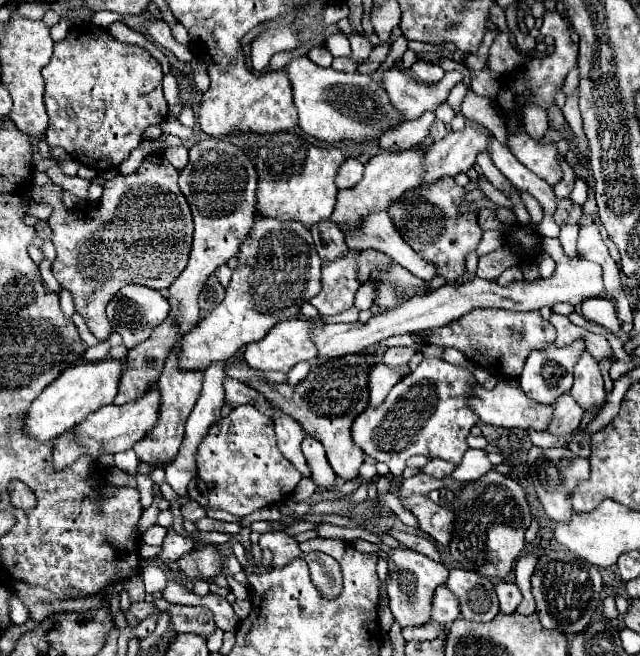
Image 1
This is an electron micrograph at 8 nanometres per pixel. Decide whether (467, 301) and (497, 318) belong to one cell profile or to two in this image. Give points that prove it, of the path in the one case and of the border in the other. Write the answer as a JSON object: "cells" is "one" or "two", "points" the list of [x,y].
{"cells":"two","points":[[422,331],[449,325],[452,321],[462,317],[462,315],[471,313],[474,309],[479,308],[505,309],[517,312],[539,311]]}

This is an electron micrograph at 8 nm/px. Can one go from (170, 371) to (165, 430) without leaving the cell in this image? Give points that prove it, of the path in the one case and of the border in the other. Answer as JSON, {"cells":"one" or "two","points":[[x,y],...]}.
{"cells":"one","points":[[174,389],[162,429]]}

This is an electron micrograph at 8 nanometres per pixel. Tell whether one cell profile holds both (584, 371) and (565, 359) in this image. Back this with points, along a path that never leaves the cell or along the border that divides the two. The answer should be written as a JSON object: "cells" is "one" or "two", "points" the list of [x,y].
{"cells":"two","points":[[569,394],[573,385],[573,368],[584,354],[584,351],[587,350]]}

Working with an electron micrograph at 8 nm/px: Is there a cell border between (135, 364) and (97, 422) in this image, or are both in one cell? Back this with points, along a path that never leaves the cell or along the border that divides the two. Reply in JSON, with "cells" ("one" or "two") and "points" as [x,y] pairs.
{"cells":"two","points":[[112,404],[120,406],[125,405],[127,402],[135,401],[135,398],[140,398],[151,388]]}

